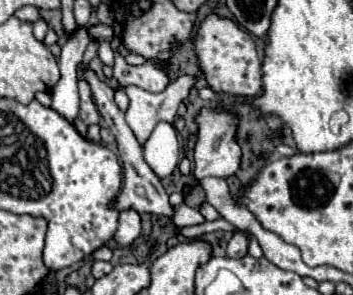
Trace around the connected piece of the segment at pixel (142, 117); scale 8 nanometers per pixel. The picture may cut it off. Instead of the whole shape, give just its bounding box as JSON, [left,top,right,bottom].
[125,75,195,147]

